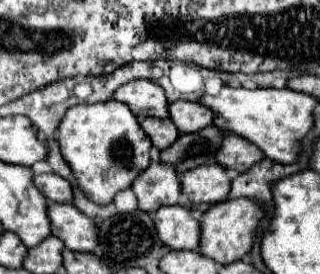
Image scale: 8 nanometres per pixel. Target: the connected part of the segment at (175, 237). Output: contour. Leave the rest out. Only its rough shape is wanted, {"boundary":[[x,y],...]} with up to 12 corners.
{"boundary":[[174,204],[154,212],[158,236],[172,250],[200,248],[200,220]]}

